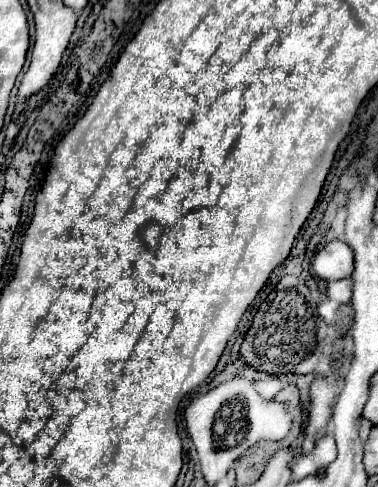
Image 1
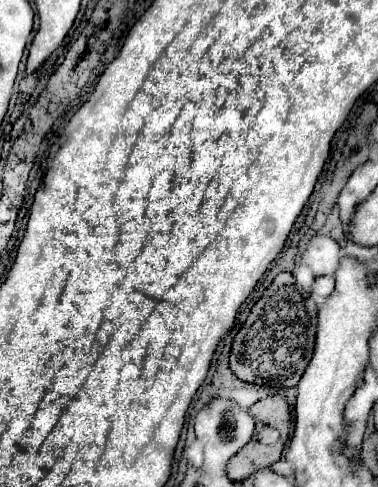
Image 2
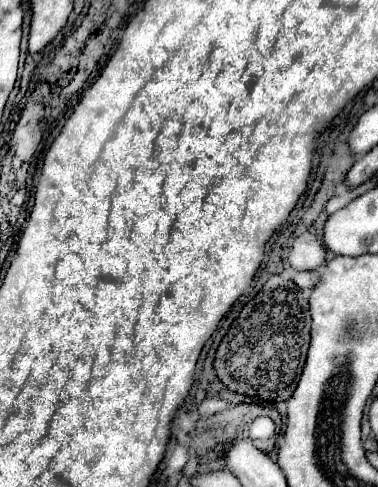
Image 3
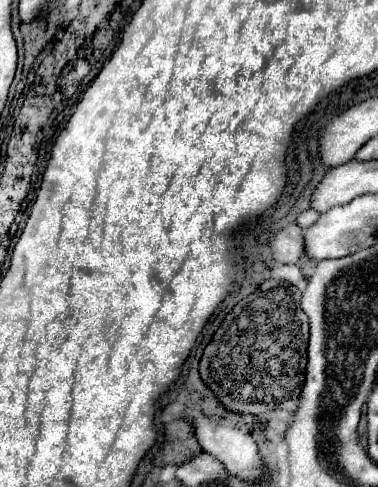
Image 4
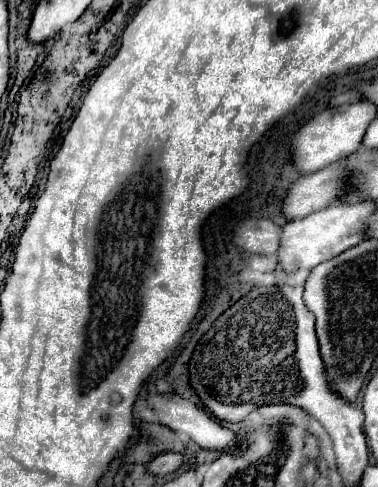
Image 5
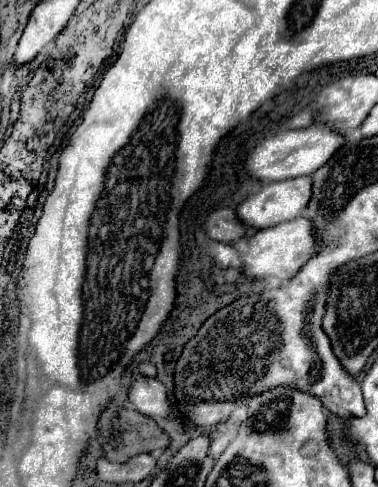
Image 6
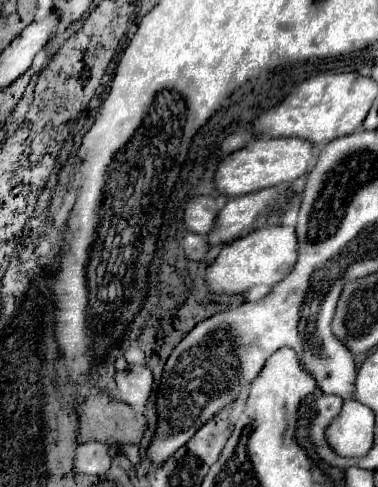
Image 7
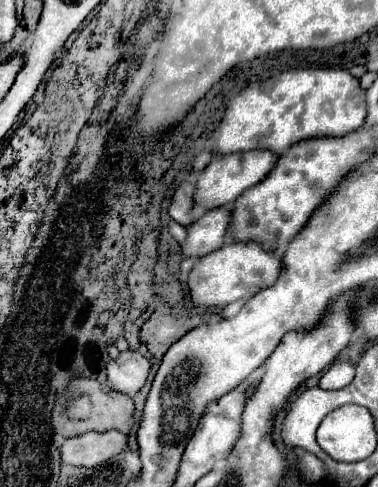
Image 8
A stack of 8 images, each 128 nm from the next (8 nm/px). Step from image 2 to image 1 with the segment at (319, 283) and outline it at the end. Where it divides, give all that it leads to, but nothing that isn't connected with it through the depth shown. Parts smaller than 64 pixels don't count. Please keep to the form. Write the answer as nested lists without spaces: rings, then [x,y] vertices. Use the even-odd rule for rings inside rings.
[[[350,278],[328,282],[328,286],[326,286],[328,300],[336,300],[340,304],[348,304],[350,302],[350,296],[352,296],[350,292],[352,292],[352,280]]]

